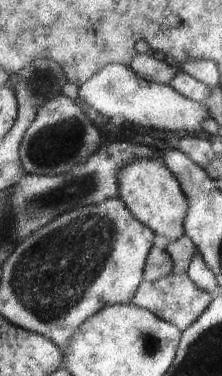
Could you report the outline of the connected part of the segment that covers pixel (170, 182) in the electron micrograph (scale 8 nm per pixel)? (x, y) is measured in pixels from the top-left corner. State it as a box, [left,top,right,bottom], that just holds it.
[119,158,191,249]

